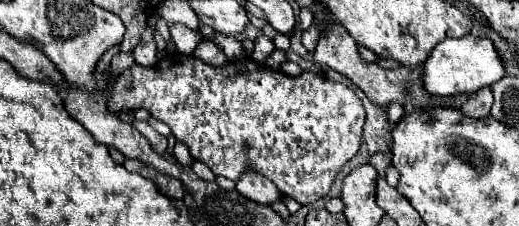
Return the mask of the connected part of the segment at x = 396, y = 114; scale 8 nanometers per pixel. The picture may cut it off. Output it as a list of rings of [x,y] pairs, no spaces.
[[[390,103],[388,107],[386,107],[386,115],[388,115],[388,125],[390,127],[394,127],[400,119],[402,119],[402,115],[406,113],[406,109],[402,107],[402,103]]]

